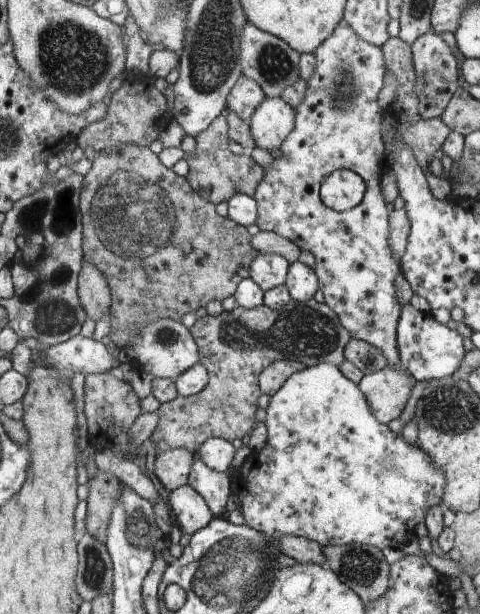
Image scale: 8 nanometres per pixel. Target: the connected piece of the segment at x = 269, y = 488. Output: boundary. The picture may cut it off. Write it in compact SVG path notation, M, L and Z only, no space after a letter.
M330 363L317 364L298 371L283 384L277 393L271 396L266 409L267 417L267 443L258 453L256 461L245 461L239 469L235 470L235 496L239 510L243 513L245 527L258 529L258 533L266 533L273 541L285 536L301 536L305 539L315 540L322 546L345 545L349 543L369 543L377 549L385 547L403 547L408 542L415 541L416 526L427 517L431 507L439 507L442 503L447 477L441 469L435 467L431 457L419 448L418 445L409 445L403 435L393 432L387 424L383 424L374 415L366 395L360 387L346 376L338 366Z

